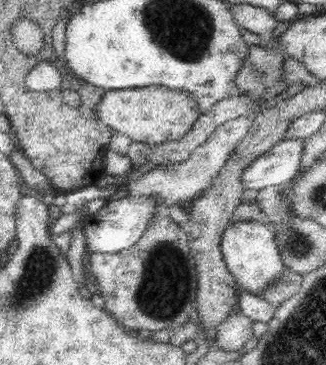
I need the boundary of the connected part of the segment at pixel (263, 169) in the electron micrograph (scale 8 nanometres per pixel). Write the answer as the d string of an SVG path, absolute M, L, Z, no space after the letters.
M304 139L280 140L270 151L259 155L241 173L243 191L262 191L284 185L299 173L300 150Z

